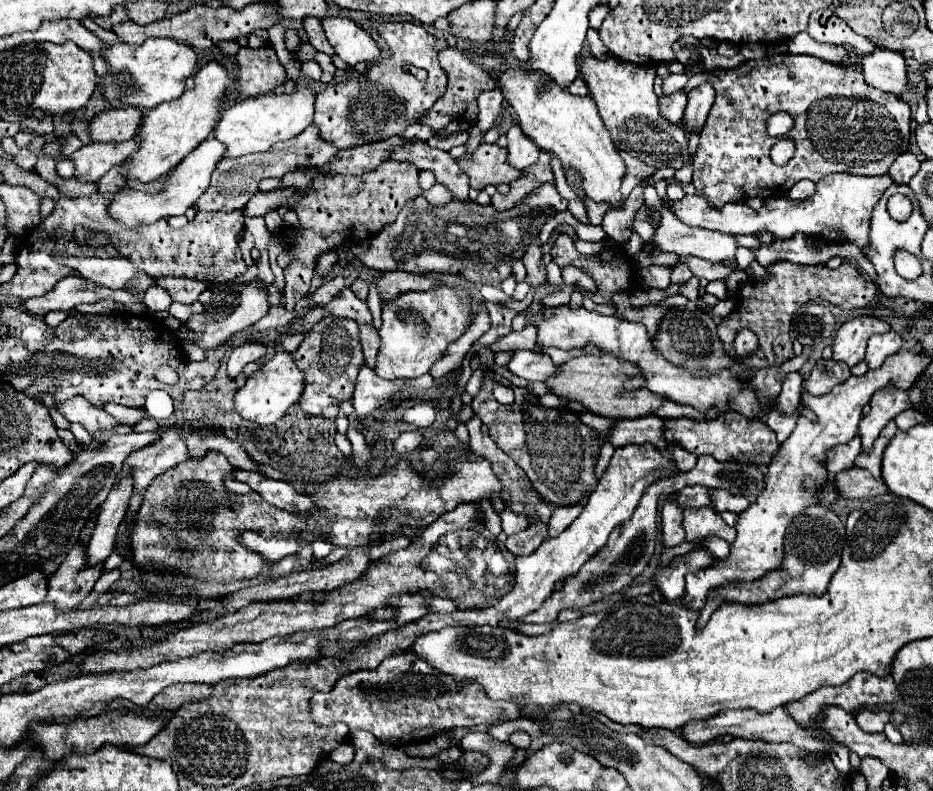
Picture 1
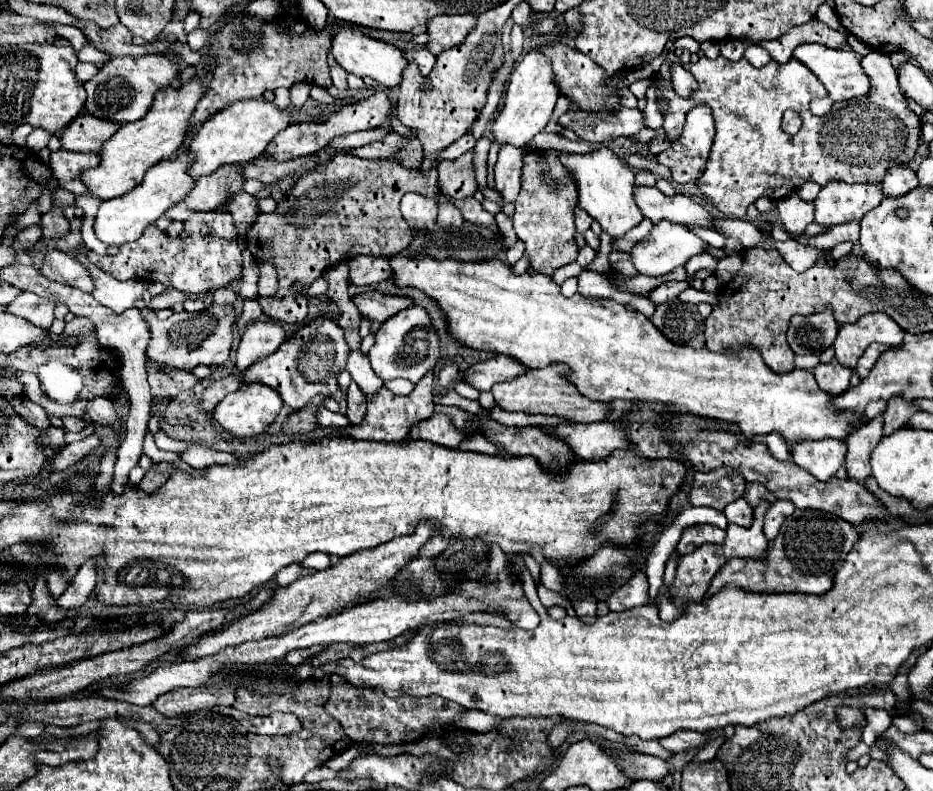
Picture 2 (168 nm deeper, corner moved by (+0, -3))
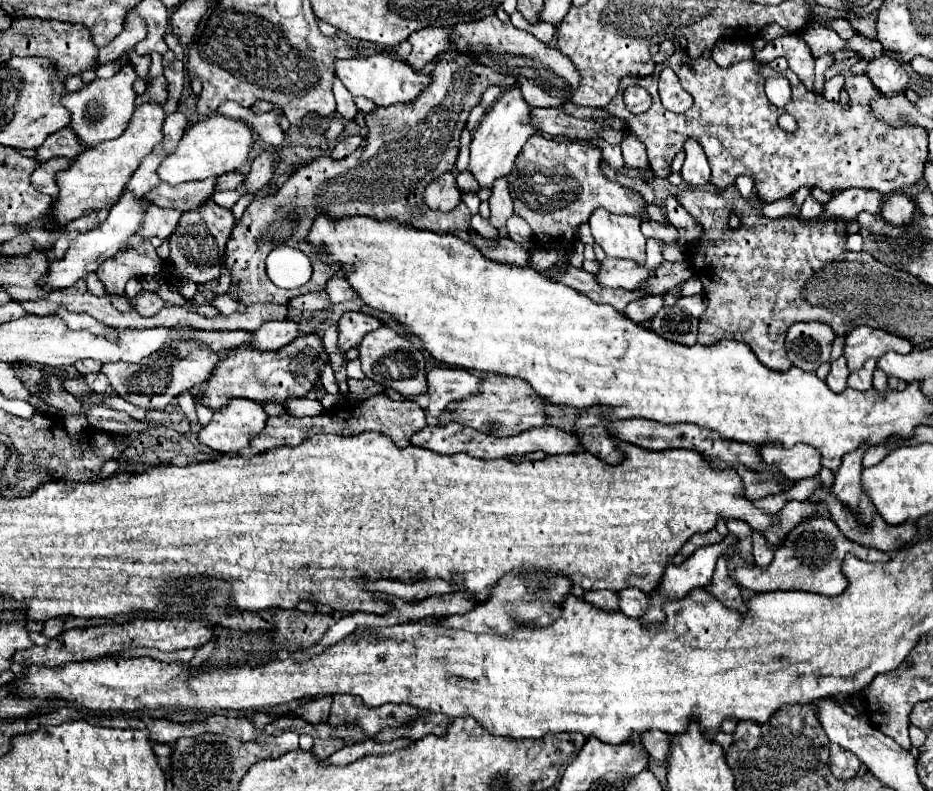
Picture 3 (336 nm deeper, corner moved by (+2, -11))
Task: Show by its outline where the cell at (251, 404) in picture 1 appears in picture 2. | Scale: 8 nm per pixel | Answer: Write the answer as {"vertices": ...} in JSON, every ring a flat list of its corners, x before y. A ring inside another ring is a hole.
{"vertices":[[246,384,240,386,236,392,228,394,216,408,214,408,214,422,228,434,232,434,234,438,252,438,258,436,262,432,266,432,276,416,280,414,282,408,282,400,278,398,276,390,270,390,268,386,260,386,260,384]]}

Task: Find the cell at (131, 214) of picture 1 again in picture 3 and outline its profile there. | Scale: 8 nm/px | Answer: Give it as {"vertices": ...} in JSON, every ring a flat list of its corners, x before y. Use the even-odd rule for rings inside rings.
{"vertices":[[122,194,122,198,110,208,108,218,100,226,96,226,94,230,74,238,70,242,70,248,66,250,64,258,50,262,48,274,42,280,44,288,46,290,62,290,62,288,72,286,76,280,84,278,88,272,96,272,96,268,102,262,114,258,122,248,126,248,128,238,132,238,132,234,136,234,136,228,140,228,140,222,144,222,144,214,150,206,152,206,152,202,146,200,144,196,142,198,132,198,132,194]]}

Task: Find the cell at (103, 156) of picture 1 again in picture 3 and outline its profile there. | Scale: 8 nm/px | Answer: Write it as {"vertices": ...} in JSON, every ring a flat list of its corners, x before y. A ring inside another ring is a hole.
{"vertices":[[52,158,48,162,42,162,34,174,32,174,32,184,36,186,36,190,40,190,42,194,48,194,52,198,58,196,58,184,56,184,56,174,66,170,70,166,68,158]]}

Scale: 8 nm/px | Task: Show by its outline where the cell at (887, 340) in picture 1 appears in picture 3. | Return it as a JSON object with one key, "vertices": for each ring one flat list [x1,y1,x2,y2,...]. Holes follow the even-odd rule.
{"vertices":[[870,358,868,362,864,362,864,366,856,372,850,374,848,378,848,386,854,388,854,390,860,390,860,392,866,392,872,388,872,372,876,368,876,360]]}

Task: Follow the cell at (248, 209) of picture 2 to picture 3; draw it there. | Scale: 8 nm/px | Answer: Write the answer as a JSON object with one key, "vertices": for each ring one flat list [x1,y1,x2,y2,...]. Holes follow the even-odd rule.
{"vertices":[[206,200,194,212,184,212,172,234,172,252,168,258,170,272,178,278,186,278,196,284,218,278,218,276,208,276,208,266,214,264,214,258,222,258,222,254,226,250,226,242,228,242,234,226,236,226,236,218,234,218,232,210,218,206,214,200]]}

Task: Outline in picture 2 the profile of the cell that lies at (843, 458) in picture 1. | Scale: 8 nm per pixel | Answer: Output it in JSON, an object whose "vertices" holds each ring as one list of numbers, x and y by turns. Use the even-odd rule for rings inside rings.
{"vertices":[[818,440,818,442,796,442,790,446,790,454,796,466,808,470,818,480,830,480,842,466,846,456,844,442]]}

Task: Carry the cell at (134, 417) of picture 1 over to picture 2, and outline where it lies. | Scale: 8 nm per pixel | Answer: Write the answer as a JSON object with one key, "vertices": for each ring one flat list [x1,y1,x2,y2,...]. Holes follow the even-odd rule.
{"vertices":[[92,398,86,404,86,414,98,424,112,424,118,420,118,406,114,406,108,398]]}

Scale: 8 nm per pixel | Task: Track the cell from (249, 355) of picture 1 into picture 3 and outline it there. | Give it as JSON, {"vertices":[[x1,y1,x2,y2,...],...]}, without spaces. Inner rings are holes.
{"vertices":[[290,320,282,322,264,322,260,330,252,332,252,348,262,350,262,352,274,352,290,344,298,336,298,326]]}

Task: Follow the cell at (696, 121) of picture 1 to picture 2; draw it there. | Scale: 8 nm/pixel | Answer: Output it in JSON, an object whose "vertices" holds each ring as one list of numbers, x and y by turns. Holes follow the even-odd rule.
{"vertices":[[696,106,686,116,682,136,658,156,658,162,672,170,672,178,676,182,694,182,706,168,712,138,714,118,708,106]]}

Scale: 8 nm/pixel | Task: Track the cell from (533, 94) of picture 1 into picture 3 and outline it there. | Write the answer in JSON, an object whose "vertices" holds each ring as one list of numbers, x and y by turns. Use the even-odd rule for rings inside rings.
{"vertices":[[596,208,588,220,594,240,602,246,610,258,632,258,636,262,646,260,646,238,640,232,640,220,626,214,610,214,604,208]]}

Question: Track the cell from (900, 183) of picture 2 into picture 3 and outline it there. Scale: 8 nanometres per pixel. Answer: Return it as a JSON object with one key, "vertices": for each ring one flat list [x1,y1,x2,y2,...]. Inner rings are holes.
{"vertices":[[896,192,896,194,886,196,886,200,882,204,882,210,880,210,880,216,886,222,892,222,892,224,900,226,900,224,910,224,912,222,914,210,916,210,916,202,912,198,908,198,906,194]]}

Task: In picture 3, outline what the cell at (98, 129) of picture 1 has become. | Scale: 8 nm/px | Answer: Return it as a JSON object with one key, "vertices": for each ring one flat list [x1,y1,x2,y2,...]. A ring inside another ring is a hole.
{"vertices":[[66,126,64,130,58,130,56,134,50,134,46,138,46,142,38,148,36,160,46,162,48,158,76,158,78,154,82,154,86,150,86,146,82,142,78,142,74,130,70,126]]}

